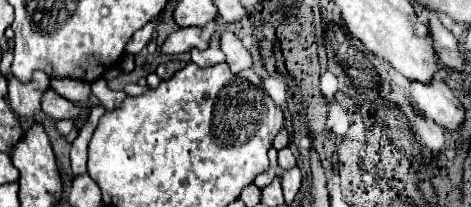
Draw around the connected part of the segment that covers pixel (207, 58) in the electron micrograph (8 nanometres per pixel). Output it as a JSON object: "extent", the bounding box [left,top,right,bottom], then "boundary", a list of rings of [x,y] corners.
{"extent":[192,48,225,67],"boundary":[[[207,48],[204,51],[200,49],[192,49],[192,61],[198,65],[198,67],[212,67],[216,64],[225,62],[225,55],[220,49]]]}

